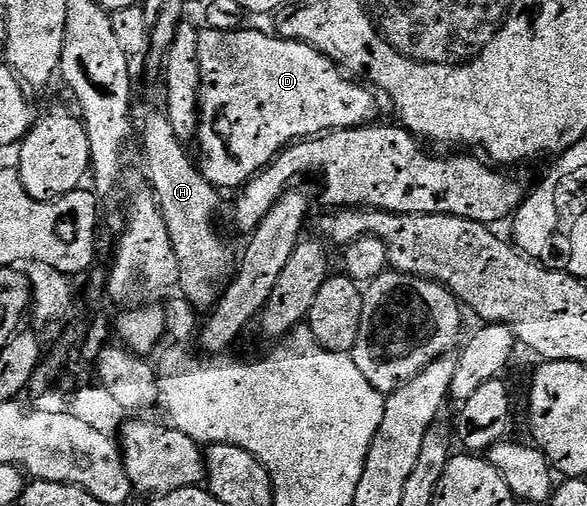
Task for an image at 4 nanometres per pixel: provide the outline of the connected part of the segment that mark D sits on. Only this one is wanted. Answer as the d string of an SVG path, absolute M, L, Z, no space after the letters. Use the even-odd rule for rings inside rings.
M205 27L200 35L199 168L219 191L240 190L246 181L266 169L277 154L297 141L308 141L332 129L354 129L380 118L377 117L381 113L378 94L306 41L291 41L280 35L268 37L252 27L239 29L236 33Z

